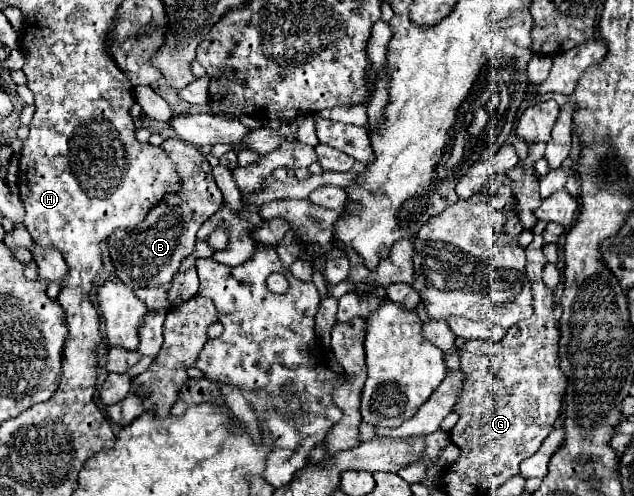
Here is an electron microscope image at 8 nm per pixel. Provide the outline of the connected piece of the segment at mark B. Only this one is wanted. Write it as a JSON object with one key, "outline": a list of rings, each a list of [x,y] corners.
{"outline":[[[175,139],[175,141],[163,141],[163,149],[179,169],[179,175],[183,179],[183,191],[179,195],[169,197],[161,205],[153,207],[151,213],[147,213],[145,221],[133,227],[129,237],[107,239],[107,249],[115,265],[115,273],[119,281],[123,285],[129,285],[131,289],[163,287],[171,283],[183,259],[195,251],[199,227],[223,205],[223,193],[215,185],[211,165],[197,147]]]}

